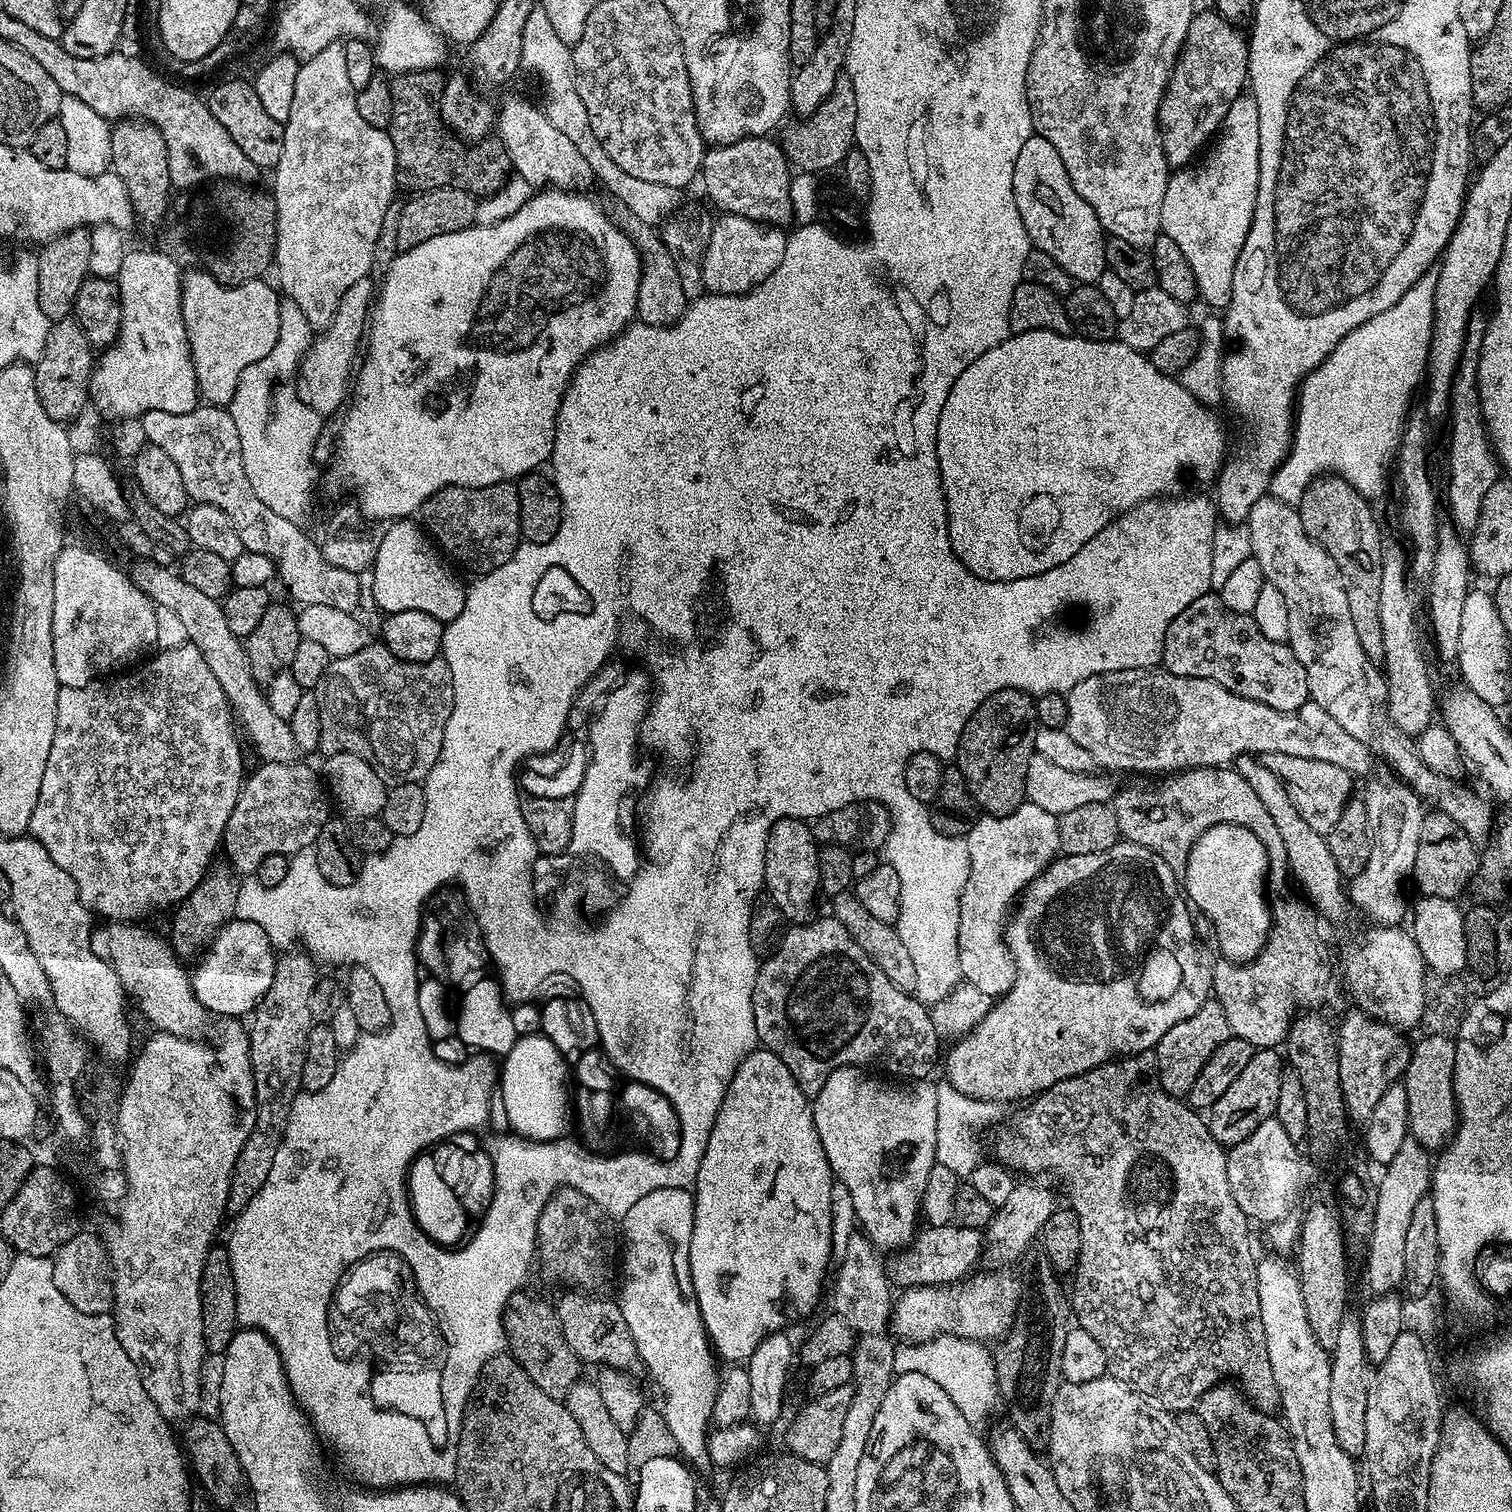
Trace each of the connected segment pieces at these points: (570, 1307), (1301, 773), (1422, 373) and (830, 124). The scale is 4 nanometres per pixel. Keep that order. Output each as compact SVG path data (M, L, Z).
M568 1290L565 1293L560 1301L555 1301L554 1307L562 1334L576 1357L585 1365L635 1369L640 1364L640 1355L630 1334L630 1326L626 1326L626 1318L622 1318L619 1303L615 1299L603 1300L603 1295L589 1294L583 1290Z
M1274 754L1273 756L1263 757L1262 763L1277 776L1289 792L1289 800L1297 807L1298 814L1305 819L1314 830L1325 834L1334 830L1342 812L1349 804L1350 794L1348 791L1354 783L1353 777L1342 766L1334 766L1334 762L1318 762L1314 758L1296 758L1290 754Z
M1430 270L1422 278L1418 278L1418 282L1414 282L1414 286L1410 286L1410 290L1406 290L1406 294L1402 294L1402 298L1398 298L1398 302L1394 302L1394 306L1390 306L1390 310L1382 310L1382 314L1374 314L1374 318L1370 318L1370 322L1362 322L1362 326L1358 326L1354 330L1350 330L1350 334L1346 334L1346 338L1342 338L1342 342L1338 342L1338 346L1334 350L1330 350L1330 354L1326 360L1323 360L1313 372L1305 378L1300 386L1296 407L1294 409L1294 427L1292 429L1292 448L1288 451L1288 456L1280 464L1278 469L1272 476L1271 495L1283 504L1299 505L1300 499L1306 494L1308 487L1311 486L1321 476L1329 474L1333 476L1341 476L1350 486L1354 486L1354 490L1358 490L1361 496L1369 502L1376 502L1376 499L1384 492L1384 475L1387 474L1389 465L1397 459L1398 449L1402 443L1402 423L1400 419L1404 416L1404 407L1408 404L1408 399L1412 396L1412 391L1416 387L1421 387L1422 381L1426 376L1428 367L1428 347L1432 341L1432 327L1434 326L1434 294L1436 293L1436 272Z
M841 74L838 82L834 82L834 90L814 110L810 117L801 119L800 125L782 140L784 155L789 165L800 172L821 174L827 168L839 169L843 165L846 154L854 147L856 139L856 103L854 102L854 86L846 74Z

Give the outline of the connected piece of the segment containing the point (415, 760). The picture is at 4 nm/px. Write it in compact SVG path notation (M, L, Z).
M369 642L358 654L346 654L329 659L326 666L326 674L322 678L324 682L324 740L380 740L380 748L388 748L388 740L396 740L396 748L391 748L392 756L389 752L380 752L380 765L376 770L383 770L384 776L388 776L388 786L394 784L419 784L427 776L428 772L437 761L438 754L441 753L442 738L445 737L446 722L449 721L453 712L453 686L450 678L450 666L442 658L431 660L430 662L406 662L394 654L382 642Z

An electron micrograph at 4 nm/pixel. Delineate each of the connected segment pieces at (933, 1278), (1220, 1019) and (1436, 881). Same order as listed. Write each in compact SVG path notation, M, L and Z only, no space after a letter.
M955 1222L937 1228L928 1226L917 1231L912 1243L903 1250L897 1251L893 1256L896 1256L893 1258L892 1264L890 1260L890 1280L893 1285L950 1286L967 1277L973 1271L971 1268L975 1266L976 1260L978 1264L981 1259L982 1232L978 1228L962 1228Z
M1214 998L1208 999L1190 1018L1178 1022L1178 1026L1170 1026L1166 1034L1156 1044L1156 1072L1160 1076L1160 1085L1172 1096L1187 1097L1190 1086L1194 1086L1194 1078L1202 1074L1202 1066L1206 1066L1206 1058L1214 1054L1214 1050L1229 1038L1226 1010Z
M1432 810L1422 822L1422 834L1418 837L1418 858L1414 860L1411 879L1414 884L1416 880L1420 887L1420 896L1441 896L1447 900L1456 900L1463 894L1468 879L1477 875L1481 859L1477 841L1471 840L1466 830L1462 830L1462 826L1450 818L1450 814Z

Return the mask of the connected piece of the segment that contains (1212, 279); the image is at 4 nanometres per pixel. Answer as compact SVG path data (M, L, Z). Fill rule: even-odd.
M1250 94L1234 98L1218 132L1205 160L1197 159L1191 166L1169 175L1160 215L1161 233L1174 238L1182 254L1186 254L1186 262L1194 270L1199 299L1204 299L1212 310L1223 310L1230 302L1234 266L1238 266L1238 254L1246 246L1246 234L1250 234L1254 222L1260 173L1255 98Z

